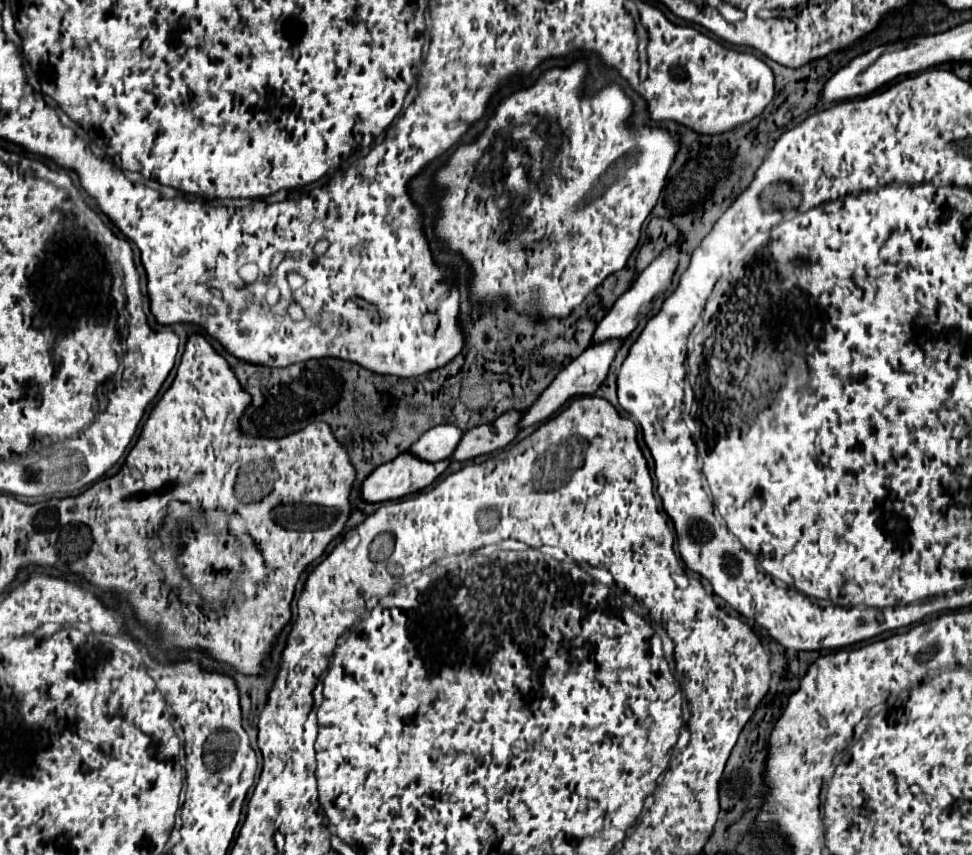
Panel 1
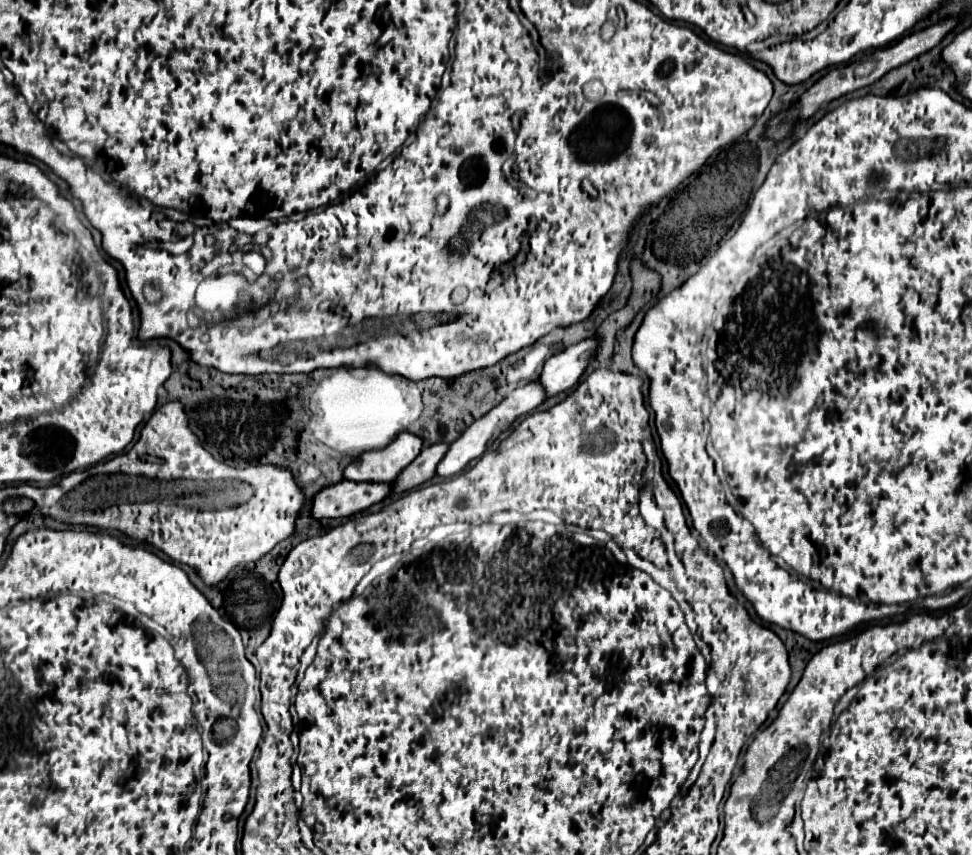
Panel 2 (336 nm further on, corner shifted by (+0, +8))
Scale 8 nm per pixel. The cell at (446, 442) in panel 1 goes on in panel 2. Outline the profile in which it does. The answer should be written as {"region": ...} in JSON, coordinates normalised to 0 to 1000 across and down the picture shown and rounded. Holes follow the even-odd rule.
{"region":[[[422,505],[409,508],[393,526],[372,529],[354,547],[354,559],[360,564],[405,564],[405,559],[432,531],[434,515]]]}

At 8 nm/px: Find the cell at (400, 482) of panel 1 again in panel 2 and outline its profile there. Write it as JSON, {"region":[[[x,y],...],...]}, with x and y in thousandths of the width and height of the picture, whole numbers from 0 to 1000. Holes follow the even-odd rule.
{"region":[[[348,564],[331,571],[321,587],[321,606],[354,606],[393,587],[401,578],[401,566],[368,566]]]}

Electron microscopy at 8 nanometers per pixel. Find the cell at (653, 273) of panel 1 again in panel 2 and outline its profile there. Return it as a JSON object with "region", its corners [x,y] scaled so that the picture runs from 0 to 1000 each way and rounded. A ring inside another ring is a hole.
{"region":[[[605,395],[562,421],[553,447],[558,449],[564,465],[588,454],[595,447],[605,423],[611,419],[613,405],[615,400],[611,395]]]}

